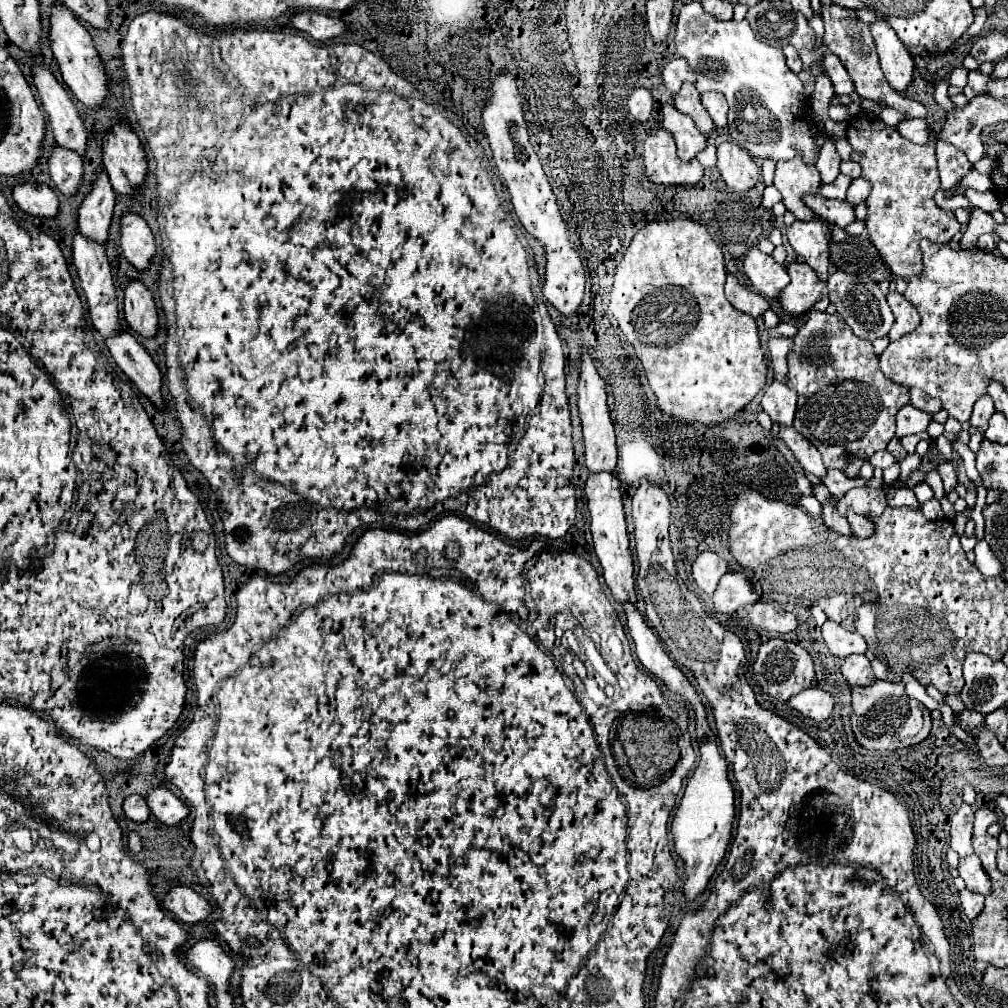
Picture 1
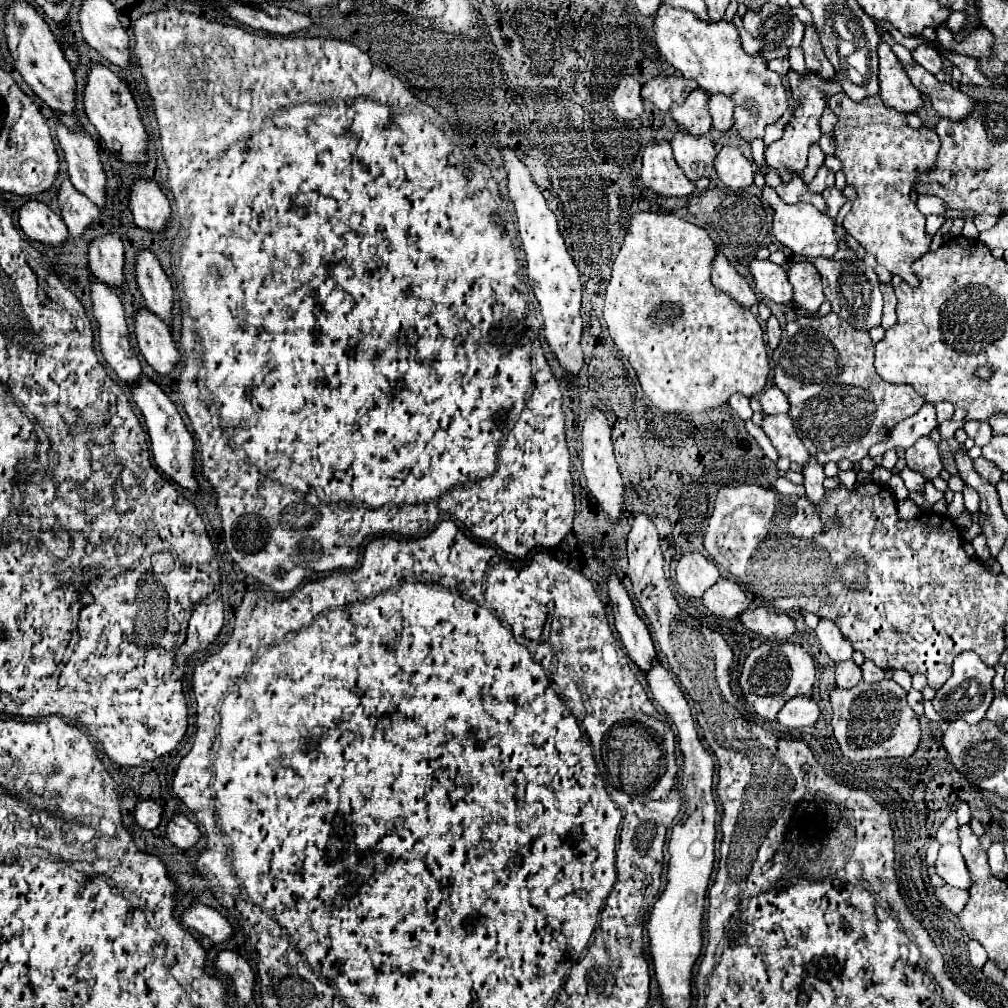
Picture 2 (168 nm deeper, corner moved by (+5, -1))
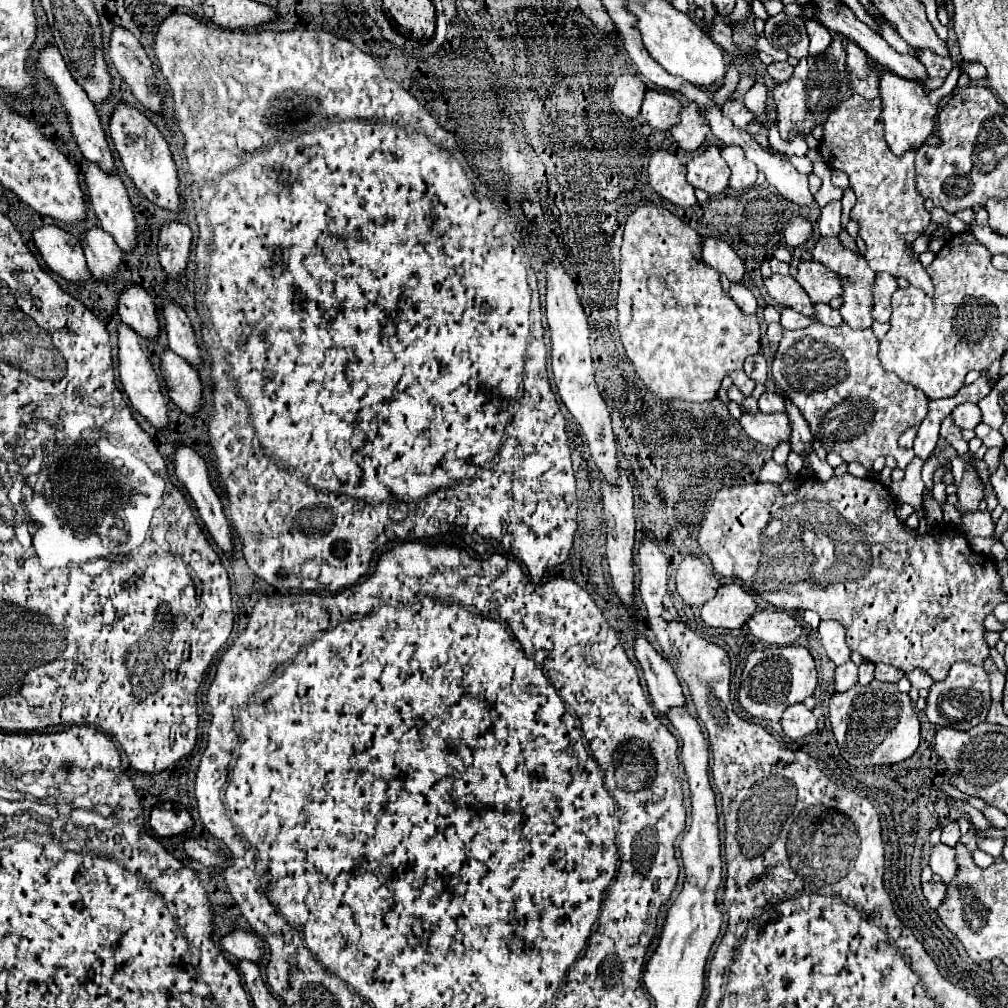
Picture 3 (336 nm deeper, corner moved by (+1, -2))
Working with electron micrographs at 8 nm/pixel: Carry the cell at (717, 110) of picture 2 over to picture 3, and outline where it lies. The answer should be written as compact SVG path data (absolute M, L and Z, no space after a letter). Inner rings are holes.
M726 100L724 104L722 104L722 114L726 116L726 118L730 118L732 122L734 122L734 126L738 126L738 128L746 128L750 122L752 122L752 112L742 104L742 102L736 102L736 100Z

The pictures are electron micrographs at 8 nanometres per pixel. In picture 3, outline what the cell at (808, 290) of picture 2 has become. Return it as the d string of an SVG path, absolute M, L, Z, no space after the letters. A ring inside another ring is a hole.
M814 260L804 262L804 268L798 268L796 280L806 290L806 294L814 304L830 302L832 298L842 296L844 292L840 276Z

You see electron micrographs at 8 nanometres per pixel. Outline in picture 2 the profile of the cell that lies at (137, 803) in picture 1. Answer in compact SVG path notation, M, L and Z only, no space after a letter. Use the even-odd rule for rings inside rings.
M152 799L140 801L134 807L134 819L142 829L156 829L160 825L160 815L162 815L162 807Z

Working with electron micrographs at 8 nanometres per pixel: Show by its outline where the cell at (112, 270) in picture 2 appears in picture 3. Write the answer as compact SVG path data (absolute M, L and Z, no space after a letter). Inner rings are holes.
M128 286L118 300L120 320L138 336L154 342L160 334L160 320L152 296L140 286Z

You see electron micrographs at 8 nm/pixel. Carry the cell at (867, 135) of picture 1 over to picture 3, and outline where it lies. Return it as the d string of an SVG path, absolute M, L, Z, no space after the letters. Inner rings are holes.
M854 94L846 102L842 102L824 122L824 136L820 140L820 154L822 160L832 168L832 170L842 170L850 178L850 188L856 192L856 206L852 208L852 220L858 220L860 224L860 236L866 244L866 262L872 266L876 272L888 272L894 278L906 278L912 286L924 290L928 296L934 294L934 284L920 264L918 256L912 252L912 242L928 228L930 224L930 212L924 208L924 198L916 190L916 172L914 172L914 154L908 152L902 158L894 156L884 140L884 122L880 122L880 106L882 98L866 100Z

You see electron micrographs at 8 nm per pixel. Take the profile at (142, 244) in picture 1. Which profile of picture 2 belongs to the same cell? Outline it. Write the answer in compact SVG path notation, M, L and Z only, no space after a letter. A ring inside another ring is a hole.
M140 249L136 253L134 275L138 289L144 297L144 303L150 311L162 317L168 325L172 325L172 285L158 261L158 257L150 249Z

